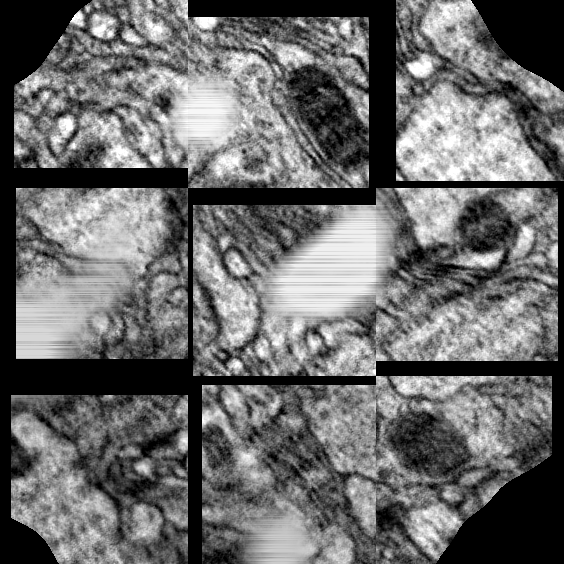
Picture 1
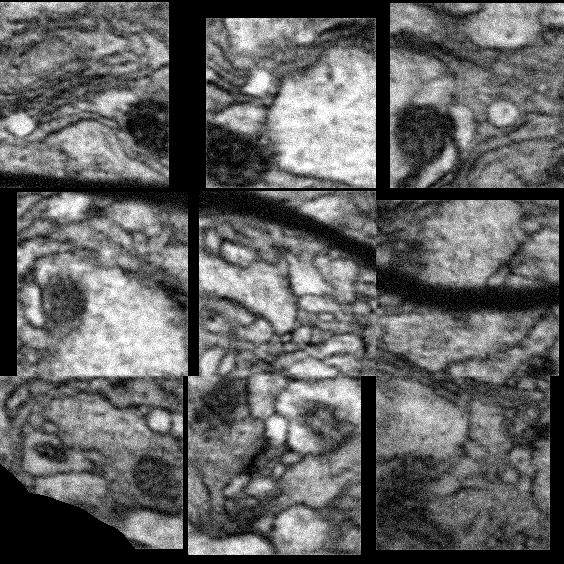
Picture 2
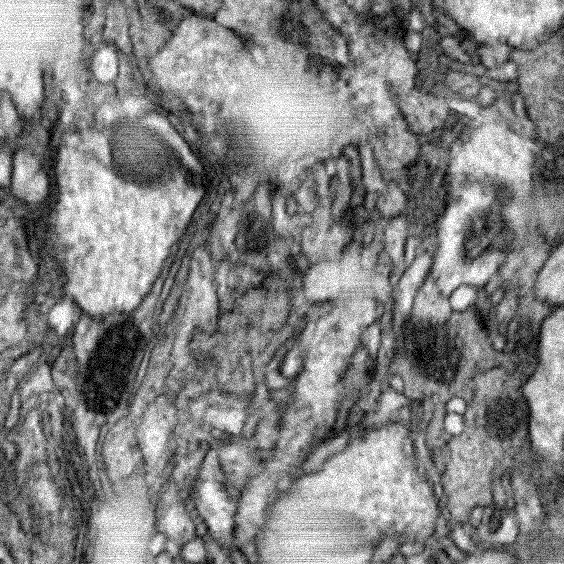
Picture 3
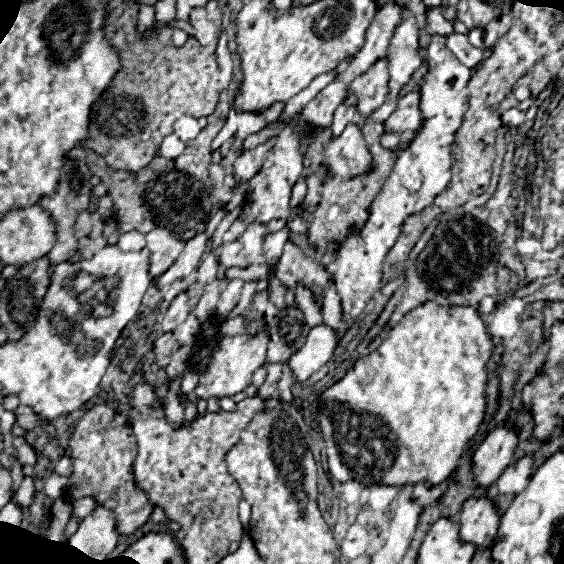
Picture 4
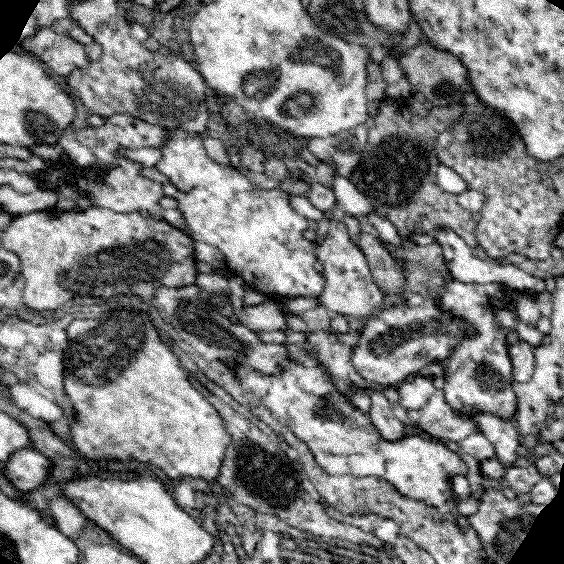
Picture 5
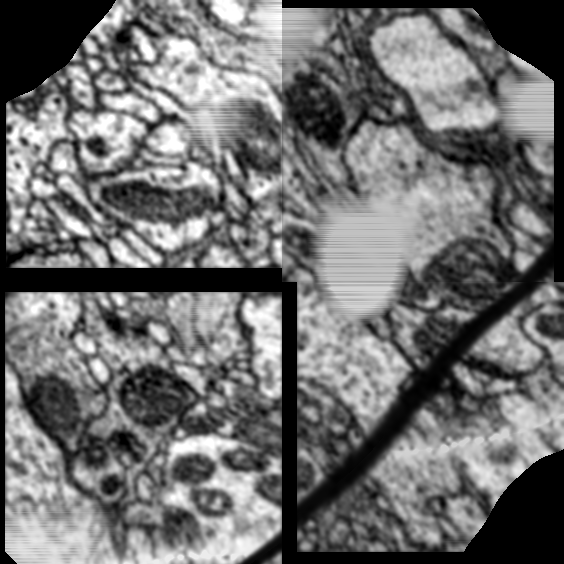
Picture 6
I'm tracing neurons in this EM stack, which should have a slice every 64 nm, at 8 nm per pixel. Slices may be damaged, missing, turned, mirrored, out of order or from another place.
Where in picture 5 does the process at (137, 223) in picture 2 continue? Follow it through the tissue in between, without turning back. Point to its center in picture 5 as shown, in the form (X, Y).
(435, 418)

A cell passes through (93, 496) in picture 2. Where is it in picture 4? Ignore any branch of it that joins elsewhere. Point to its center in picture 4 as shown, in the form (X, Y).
(165, 10)

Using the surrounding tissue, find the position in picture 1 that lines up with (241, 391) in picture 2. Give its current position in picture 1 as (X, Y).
(182, 351)

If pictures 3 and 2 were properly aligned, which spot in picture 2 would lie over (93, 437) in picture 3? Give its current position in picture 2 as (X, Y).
(103, 111)

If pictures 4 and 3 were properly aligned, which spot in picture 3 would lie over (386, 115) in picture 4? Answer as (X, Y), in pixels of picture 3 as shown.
(209, 452)

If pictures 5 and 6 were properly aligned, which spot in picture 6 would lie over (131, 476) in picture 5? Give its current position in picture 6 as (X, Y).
(449, 132)

